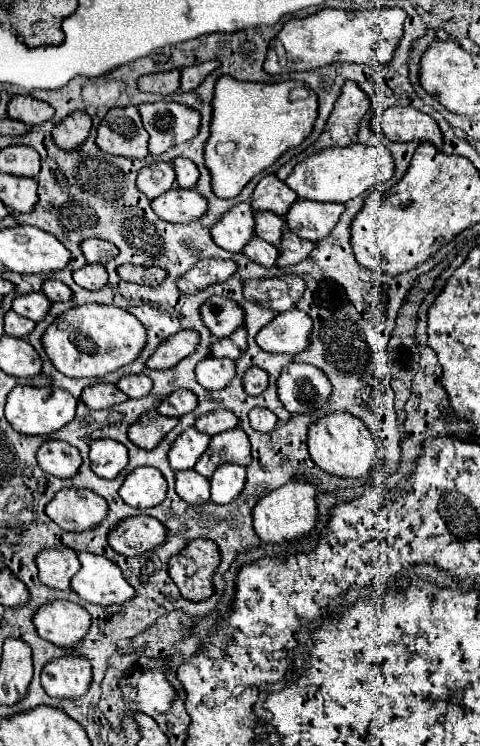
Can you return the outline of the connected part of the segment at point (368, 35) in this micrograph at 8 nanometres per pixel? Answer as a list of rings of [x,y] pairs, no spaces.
[[[375,7],[363,11],[321,9],[315,15],[287,21],[277,37],[269,43],[265,71],[271,75],[311,71],[327,63],[365,63],[385,65],[403,37],[407,13],[401,7]]]

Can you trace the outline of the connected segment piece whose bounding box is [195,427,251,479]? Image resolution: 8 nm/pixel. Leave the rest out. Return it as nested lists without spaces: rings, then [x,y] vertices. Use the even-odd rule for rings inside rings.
[[[233,427],[213,435],[207,451],[195,463],[195,471],[209,479],[215,467],[219,467],[221,463],[231,463],[231,461],[243,467],[251,463],[251,443],[241,427]]]

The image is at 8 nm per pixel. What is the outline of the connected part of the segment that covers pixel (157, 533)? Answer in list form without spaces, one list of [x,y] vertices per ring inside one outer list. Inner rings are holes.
[[[137,515],[127,517],[115,525],[115,529],[107,535],[109,545],[121,555],[143,555],[151,547],[159,547],[167,535],[163,523],[153,517]]]

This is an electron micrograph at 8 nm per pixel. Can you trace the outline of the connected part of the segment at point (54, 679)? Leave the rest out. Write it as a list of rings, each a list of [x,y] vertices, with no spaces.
[[[65,655],[51,659],[41,673],[41,685],[51,697],[79,697],[91,683],[91,663],[85,657]]]

